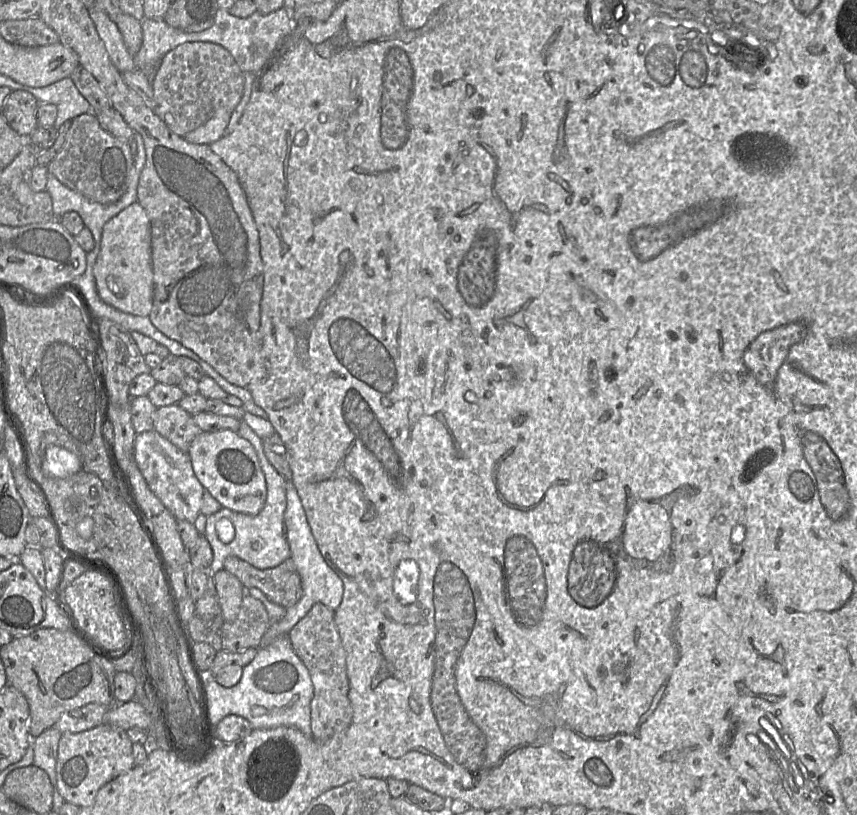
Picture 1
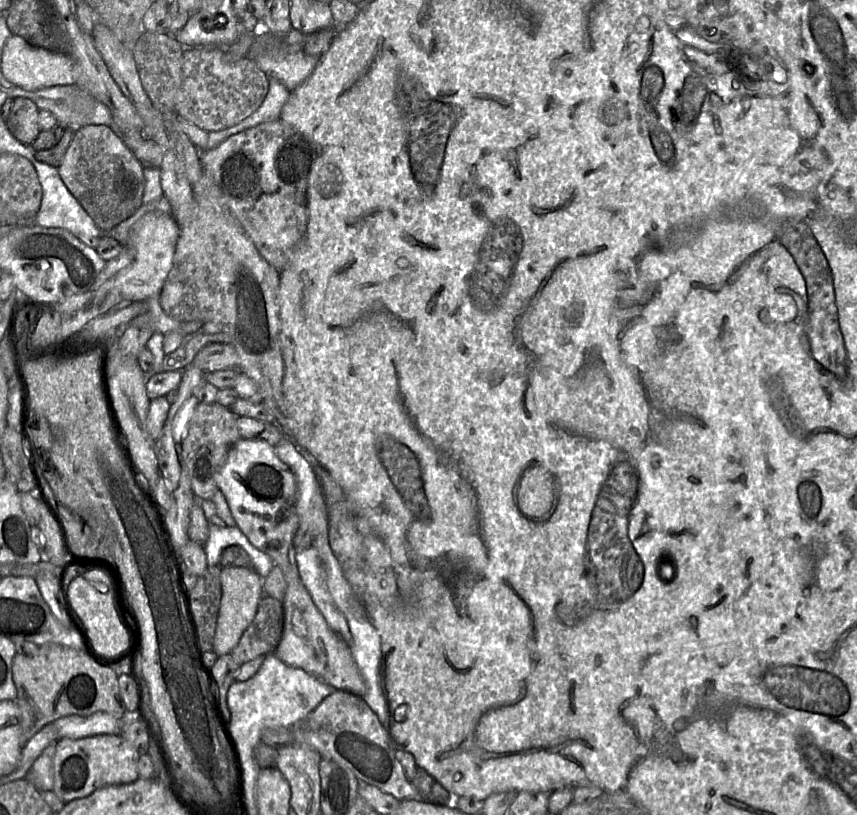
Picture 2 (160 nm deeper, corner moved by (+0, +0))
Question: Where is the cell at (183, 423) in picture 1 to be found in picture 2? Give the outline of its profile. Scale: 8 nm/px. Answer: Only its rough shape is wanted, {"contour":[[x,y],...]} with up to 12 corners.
{"contour":[[199,403],[180,444],[198,499],[219,491],[216,475],[241,438],[239,416]]}

